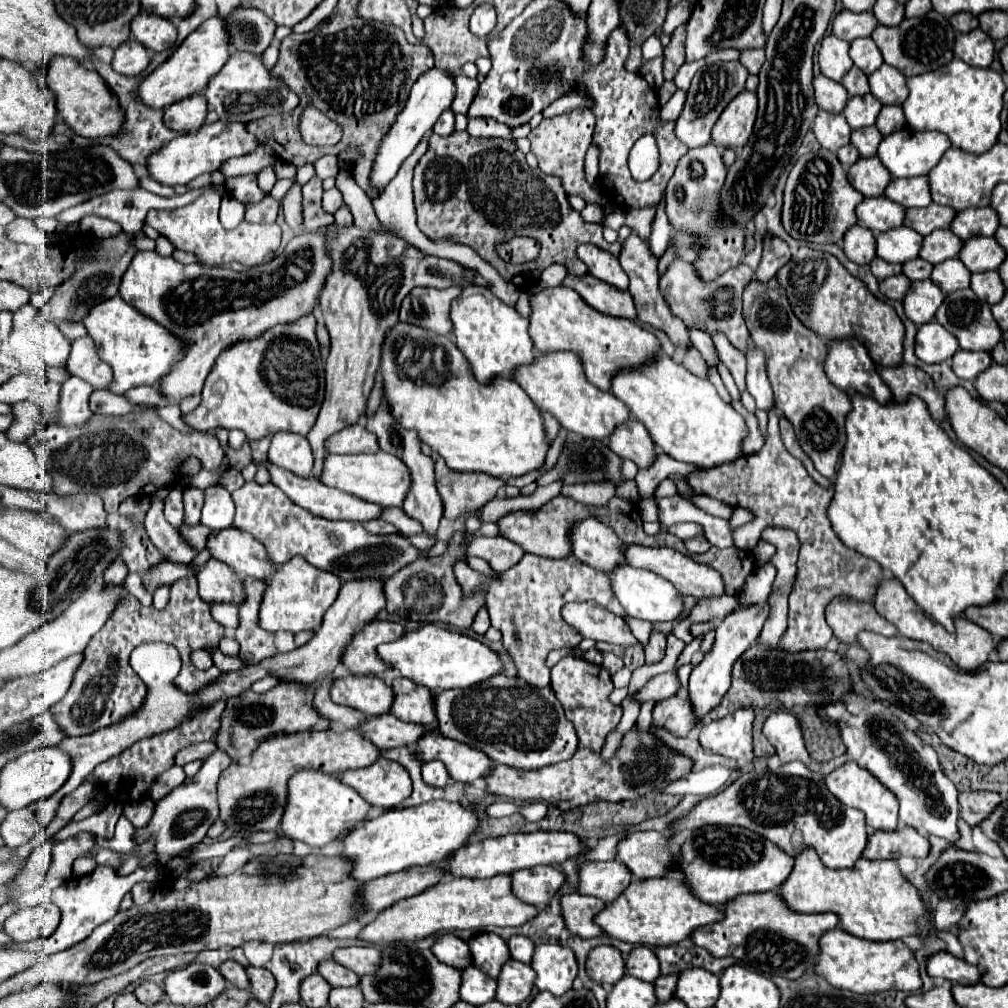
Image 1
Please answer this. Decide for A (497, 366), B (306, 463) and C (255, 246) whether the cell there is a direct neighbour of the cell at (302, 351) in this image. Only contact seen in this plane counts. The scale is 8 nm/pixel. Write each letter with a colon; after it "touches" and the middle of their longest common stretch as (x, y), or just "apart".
A: apart
B: touches (292, 432)
C: apart

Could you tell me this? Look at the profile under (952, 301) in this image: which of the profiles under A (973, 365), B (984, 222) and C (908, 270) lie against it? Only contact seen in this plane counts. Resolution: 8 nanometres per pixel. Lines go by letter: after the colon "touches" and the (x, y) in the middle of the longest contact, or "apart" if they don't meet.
A: touches (974, 350)
B: apart
C: apart

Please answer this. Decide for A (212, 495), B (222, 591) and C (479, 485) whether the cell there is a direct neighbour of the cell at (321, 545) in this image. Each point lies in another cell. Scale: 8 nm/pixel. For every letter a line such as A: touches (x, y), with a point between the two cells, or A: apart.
A: touches (234, 509)
B: apart
C: apart

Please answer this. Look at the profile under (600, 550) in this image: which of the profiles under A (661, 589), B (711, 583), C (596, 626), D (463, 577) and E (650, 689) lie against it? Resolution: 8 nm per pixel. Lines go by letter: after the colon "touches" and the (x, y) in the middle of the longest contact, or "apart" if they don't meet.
A: touches (617, 566)
B: touches (625, 554)
C: apart
D: touches (589, 565)
E: apart

